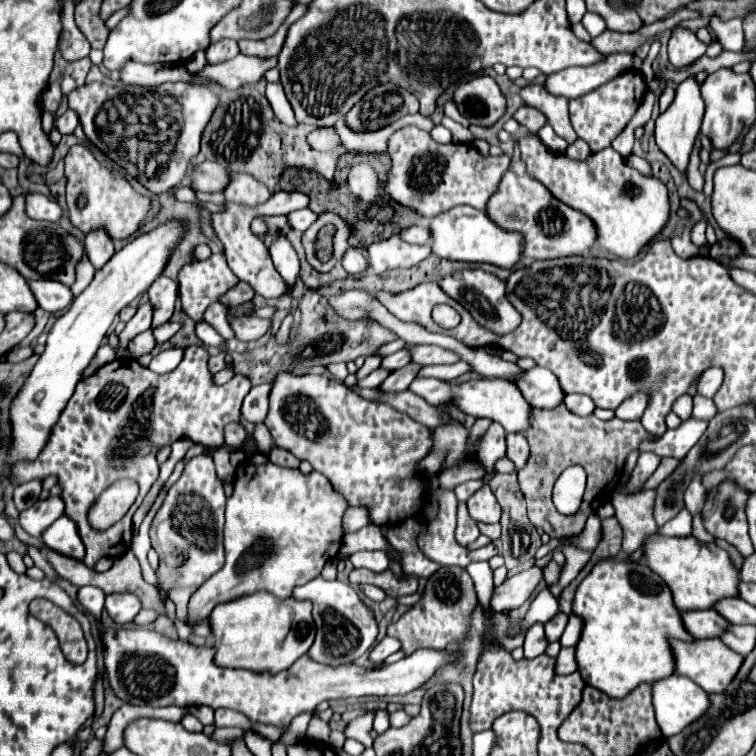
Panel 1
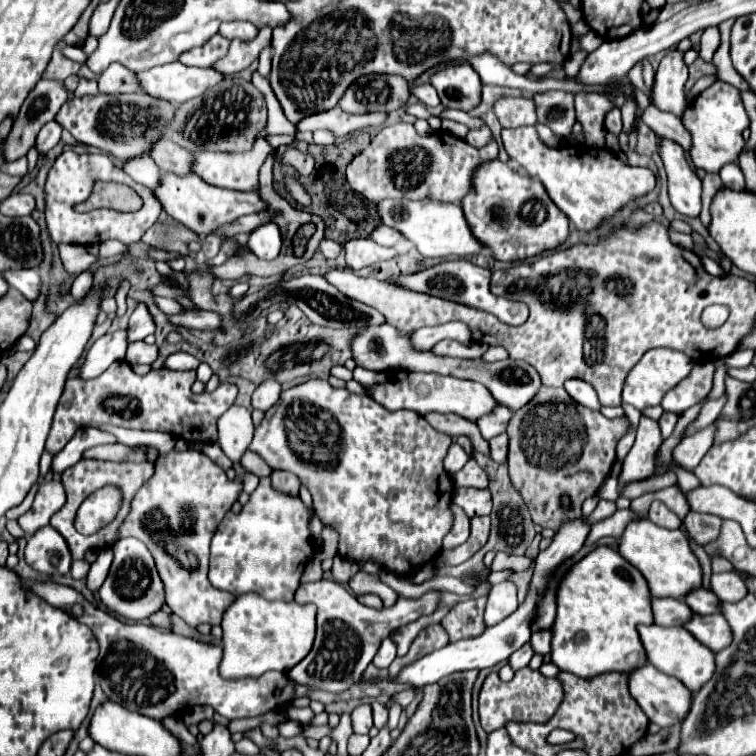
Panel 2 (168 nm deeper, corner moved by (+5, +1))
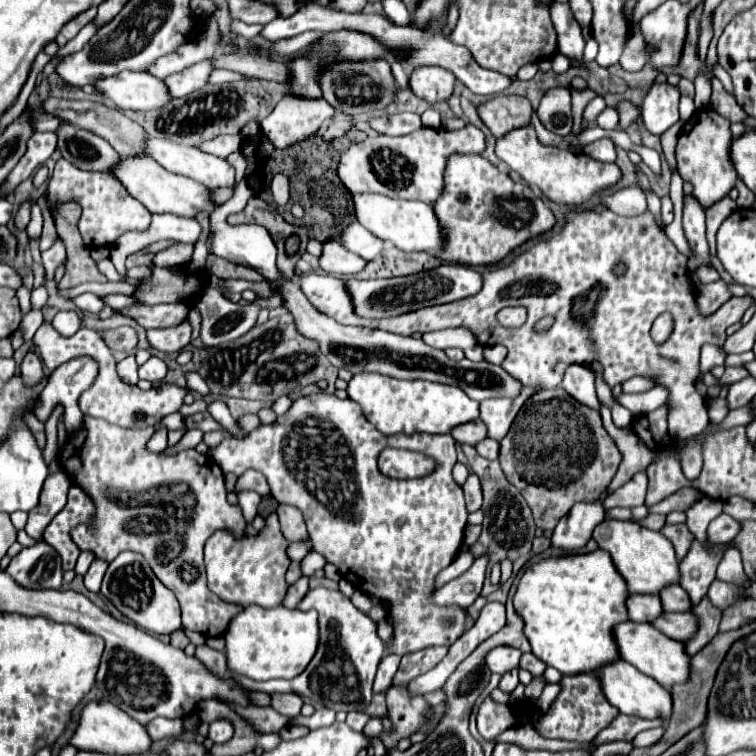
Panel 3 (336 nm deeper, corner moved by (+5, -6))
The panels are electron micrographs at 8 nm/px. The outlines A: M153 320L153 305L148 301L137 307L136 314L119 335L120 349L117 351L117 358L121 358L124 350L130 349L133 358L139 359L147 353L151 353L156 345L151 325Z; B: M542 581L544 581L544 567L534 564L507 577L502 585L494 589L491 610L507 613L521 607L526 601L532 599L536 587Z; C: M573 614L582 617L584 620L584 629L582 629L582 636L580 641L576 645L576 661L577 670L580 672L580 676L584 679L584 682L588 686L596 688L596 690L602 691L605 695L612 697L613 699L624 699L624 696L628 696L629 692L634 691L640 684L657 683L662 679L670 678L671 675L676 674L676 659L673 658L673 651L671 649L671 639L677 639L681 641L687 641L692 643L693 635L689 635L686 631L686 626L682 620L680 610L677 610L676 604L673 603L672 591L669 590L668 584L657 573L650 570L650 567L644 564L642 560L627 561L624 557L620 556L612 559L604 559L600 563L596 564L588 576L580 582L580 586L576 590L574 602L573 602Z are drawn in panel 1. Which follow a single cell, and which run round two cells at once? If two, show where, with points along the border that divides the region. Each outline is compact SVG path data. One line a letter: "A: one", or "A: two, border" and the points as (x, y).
A: two, border (150, 330), (146, 329), (139, 332), (127, 344), (127, 347)
B: one
C: one

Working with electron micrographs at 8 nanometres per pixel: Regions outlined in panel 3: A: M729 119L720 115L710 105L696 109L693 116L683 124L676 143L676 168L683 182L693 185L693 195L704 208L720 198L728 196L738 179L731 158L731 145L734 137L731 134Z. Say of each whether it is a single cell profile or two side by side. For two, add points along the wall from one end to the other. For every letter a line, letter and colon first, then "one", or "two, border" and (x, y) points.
A: one

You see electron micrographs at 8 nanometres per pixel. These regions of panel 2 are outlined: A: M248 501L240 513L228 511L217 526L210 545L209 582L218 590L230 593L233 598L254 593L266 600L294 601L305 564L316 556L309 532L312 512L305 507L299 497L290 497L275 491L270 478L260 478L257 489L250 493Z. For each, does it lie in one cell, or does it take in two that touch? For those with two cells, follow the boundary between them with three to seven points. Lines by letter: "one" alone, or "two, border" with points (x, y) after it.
A: one

